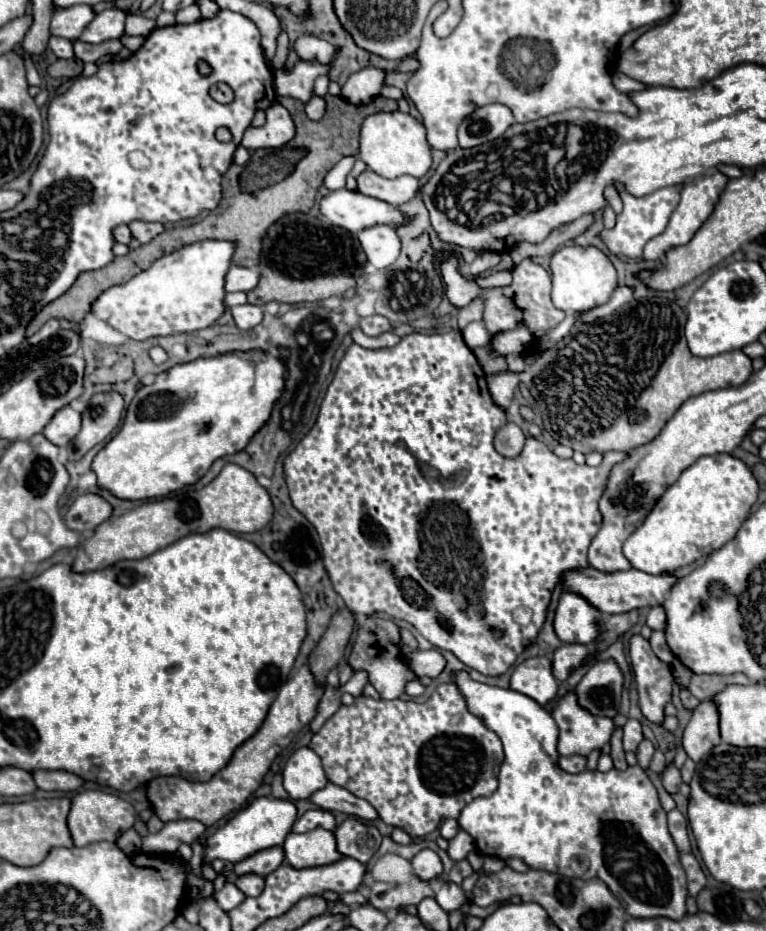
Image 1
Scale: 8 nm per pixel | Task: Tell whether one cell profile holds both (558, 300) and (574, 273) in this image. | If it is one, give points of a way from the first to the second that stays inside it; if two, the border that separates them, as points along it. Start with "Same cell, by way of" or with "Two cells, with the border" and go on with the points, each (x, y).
Same cell, by way of (569, 287)

